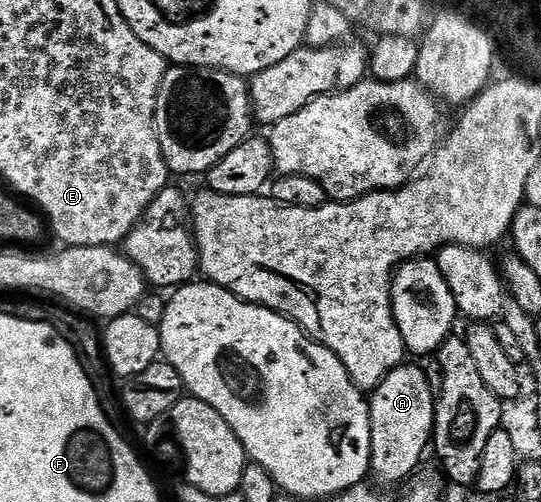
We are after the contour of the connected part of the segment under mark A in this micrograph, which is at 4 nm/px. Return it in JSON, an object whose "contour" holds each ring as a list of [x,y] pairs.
{"contour":[[[403,364],[397,366],[392,372],[388,372],[388,376],[384,376],[382,383],[374,389],[369,395],[368,401],[370,403],[370,431],[372,432],[372,448],[370,449],[370,469],[373,477],[378,477],[382,482],[399,482],[399,484],[405,483],[407,479],[413,475],[414,471],[419,469],[423,465],[426,450],[428,454],[428,447],[431,445],[434,436],[434,400],[436,397],[435,387],[432,385],[432,378],[425,374],[418,366],[409,366],[409,364]]]}

